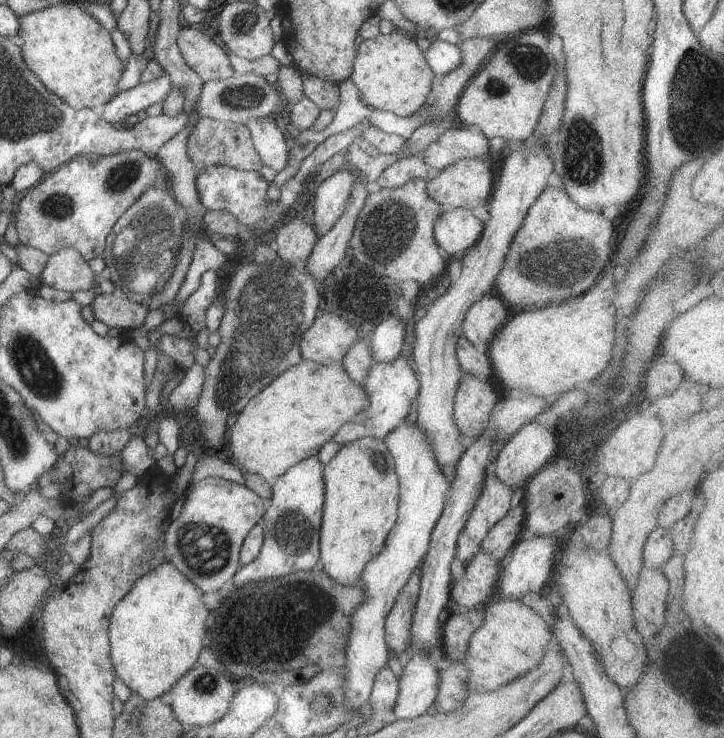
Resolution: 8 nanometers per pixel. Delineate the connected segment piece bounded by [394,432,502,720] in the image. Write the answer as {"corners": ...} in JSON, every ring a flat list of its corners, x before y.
{"corners":[[484,432,468,449,458,458,456,464,456,474,451,482,449,496,440,516,432,530,429,549,425,559,421,564,421,586,416,601,416,610,412,616,412,628,410,628,410,654,403,663,402,676,398,678,399,693,394,708,396,719,414,719,416,716,433,711,433,704,438,696,438,684,440,684,440,674,434,662,431,661,432,648,440,645,438,642,438,628,440,620,438,614,444,608,452,608,450,601,451,591,451,564,456,556,456,542,460,532,466,526,466,520,470,518,470,512,482,492,484,478,486,478,486,468,488,462,496,460,492,457,493,451,502,448,500,442,490,440,490,432]]}

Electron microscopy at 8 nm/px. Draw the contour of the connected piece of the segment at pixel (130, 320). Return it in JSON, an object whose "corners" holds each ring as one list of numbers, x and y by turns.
{"corners":[[118,290,114,294,98,294,92,300,94,318,108,328,120,328,124,335,135,328,142,329,149,313,147,303,134,303]]}

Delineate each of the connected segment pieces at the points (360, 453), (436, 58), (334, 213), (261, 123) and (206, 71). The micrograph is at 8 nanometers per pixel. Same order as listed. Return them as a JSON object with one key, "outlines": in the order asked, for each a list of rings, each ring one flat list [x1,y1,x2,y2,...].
{"outlines":[[[363,438,343,444,328,464,324,465,325,499,319,538,319,559,323,571,332,580,344,586,362,586,362,572,366,564,382,550,390,530,398,518,400,486,394,460,385,442,379,438]],[[431,39,430,48,423,53,436,76,454,72,462,62,462,50,448,41]],[[340,170,322,182,316,183,317,190,313,196,313,227,319,236,326,234,344,214,356,179,352,172]],[[258,118,248,120,246,126,251,132,254,148,263,164,273,168,277,173,282,171,288,164,290,154,282,130,274,122]],[[183,23,176,42,186,64,204,82,234,76,237,72,230,66,229,52,216,44,214,39,198,28]]]}

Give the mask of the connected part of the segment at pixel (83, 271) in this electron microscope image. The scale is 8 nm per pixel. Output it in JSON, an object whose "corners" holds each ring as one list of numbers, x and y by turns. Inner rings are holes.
{"corners":[[62,248,49,255,42,271,42,283,62,292,88,292,96,286,96,274,88,261,73,248]]}

